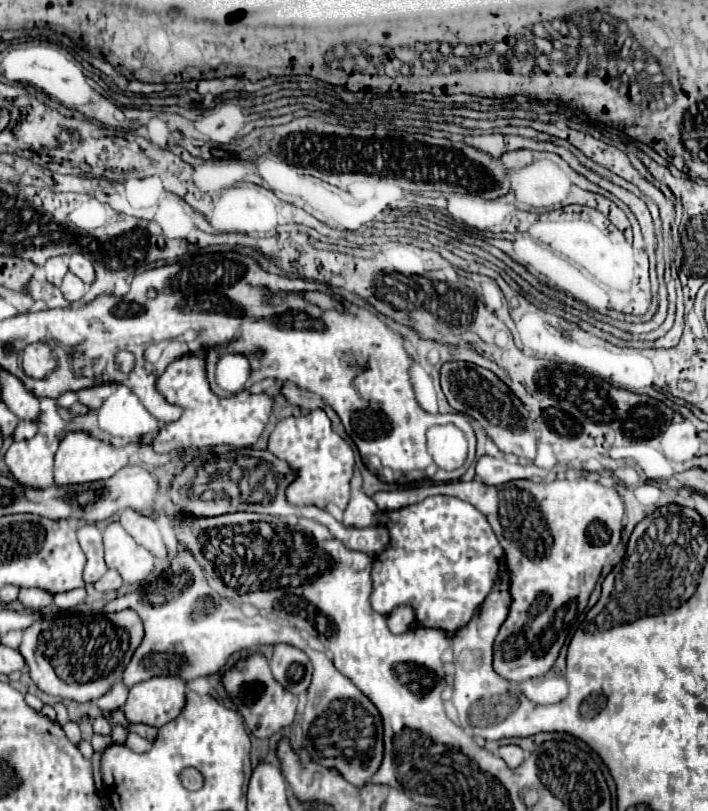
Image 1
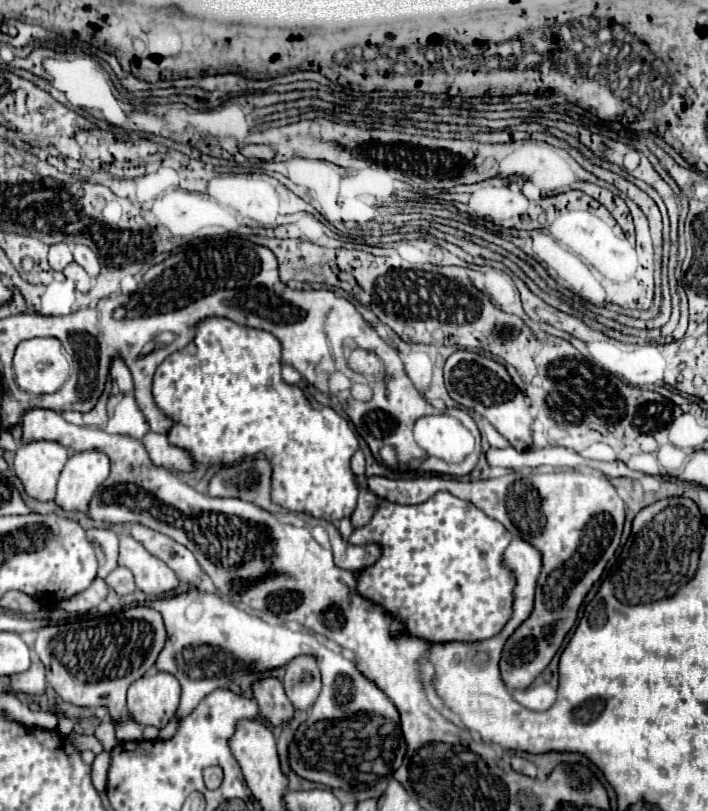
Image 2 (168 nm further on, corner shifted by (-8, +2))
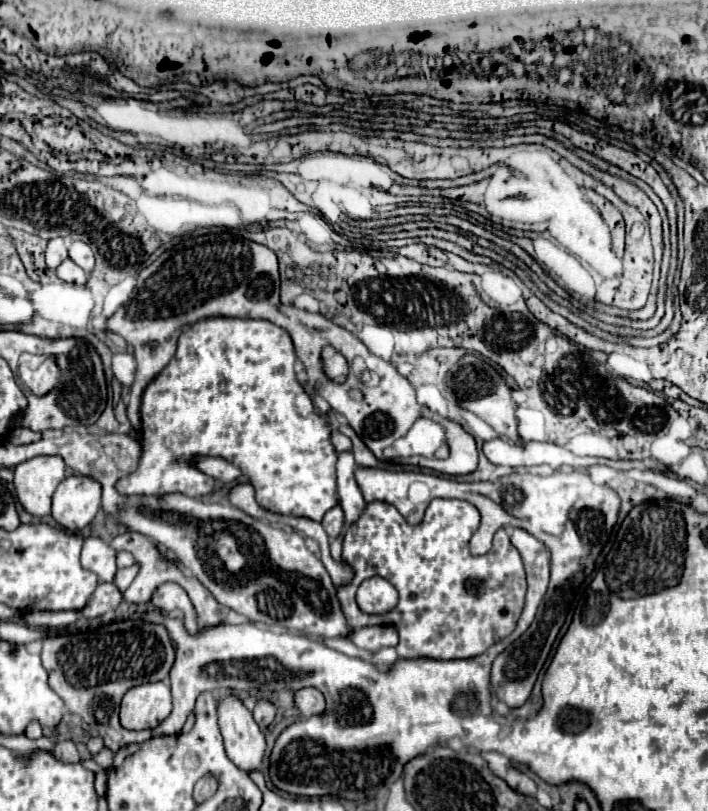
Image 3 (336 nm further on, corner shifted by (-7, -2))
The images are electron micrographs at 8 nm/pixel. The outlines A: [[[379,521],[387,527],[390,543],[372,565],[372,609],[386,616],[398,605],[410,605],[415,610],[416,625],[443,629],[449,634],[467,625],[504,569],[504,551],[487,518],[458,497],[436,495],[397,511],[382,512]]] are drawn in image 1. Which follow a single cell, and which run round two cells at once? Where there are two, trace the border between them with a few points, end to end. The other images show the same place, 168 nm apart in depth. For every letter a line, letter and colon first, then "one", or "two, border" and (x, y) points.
A: one

